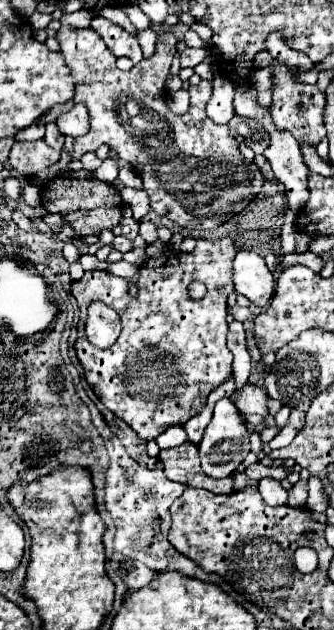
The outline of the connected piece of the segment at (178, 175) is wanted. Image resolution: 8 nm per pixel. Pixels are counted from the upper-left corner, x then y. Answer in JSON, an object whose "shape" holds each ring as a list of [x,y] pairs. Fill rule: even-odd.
{"shape":[[[62,26],[56,32],[56,40],[74,74],[74,102],[84,102],[90,114],[88,134],[74,138],[72,160],[80,160],[86,152],[96,152],[100,144],[108,144],[118,152],[120,160],[126,160],[140,174],[152,210],[168,216],[178,226],[194,230],[214,230],[260,194],[264,182],[260,170],[244,160],[230,128],[206,116],[212,81],[202,79],[197,86],[189,87],[190,105],[184,116],[170,112],[165,83],[177,52],[174,34],[162,32],[154,56],[127,72],[116,68],[114,54],[92,28]]]}

